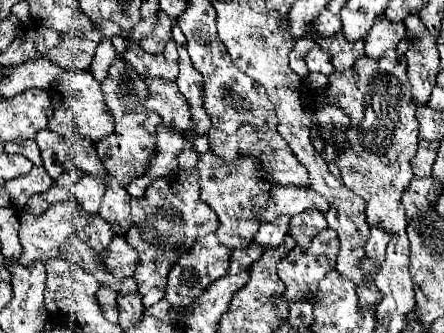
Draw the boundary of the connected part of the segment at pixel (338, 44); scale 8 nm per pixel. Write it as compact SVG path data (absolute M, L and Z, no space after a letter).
M343 37L335 39L319 39L319 47L327 53L331 53L331 65L335 71L347 71L355 65L359 57L363 57L363 41L361 45L349 45Z

